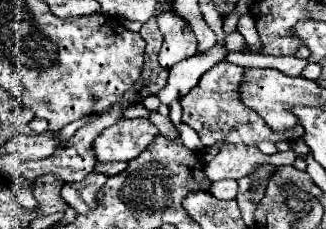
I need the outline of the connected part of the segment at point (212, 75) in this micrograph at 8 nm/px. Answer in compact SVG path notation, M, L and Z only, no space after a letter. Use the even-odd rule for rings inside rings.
M220 61L210 71L206 71L200 77L200 83L186 97L180 99L180 105L184 109L182 123L190 125L200 135L200 141L206 147L212 147L218 141L258 145L260 141L278 143L278 141L294 141L294 139L302 137L304 129L301 125L277 133L270 127L266 127L266 123L262 119L258 119L258 115L254 115L254 111L246 111L246 107L242 107L242 103L238 103L238 89L236 87L242 81L242 75L244 75L242 67L226 63L226 61Z

